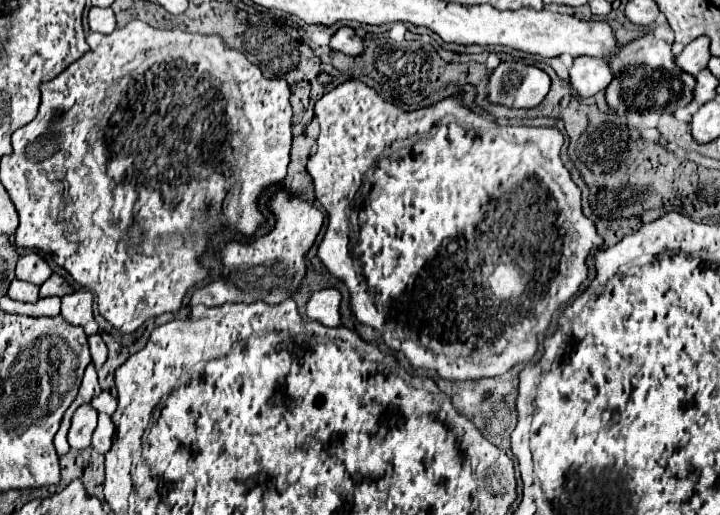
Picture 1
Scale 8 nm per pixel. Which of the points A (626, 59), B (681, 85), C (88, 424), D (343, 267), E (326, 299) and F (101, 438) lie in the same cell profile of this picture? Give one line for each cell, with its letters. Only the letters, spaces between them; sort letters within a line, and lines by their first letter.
A B
C
D
E
F

